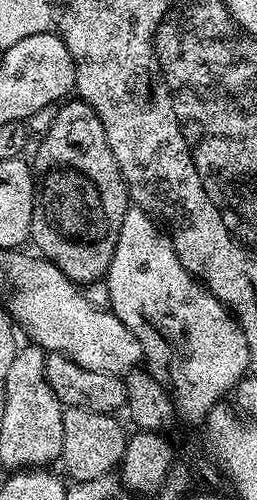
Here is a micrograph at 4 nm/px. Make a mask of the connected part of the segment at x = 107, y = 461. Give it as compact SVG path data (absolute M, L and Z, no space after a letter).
M68 406L64 409L61 466L67 469L66 477L72 483L108 477L112 473L111 469L114 466L116 469L122 463L129 434L123 431L123 426L117 419L110 414L93 412L89 408Z

